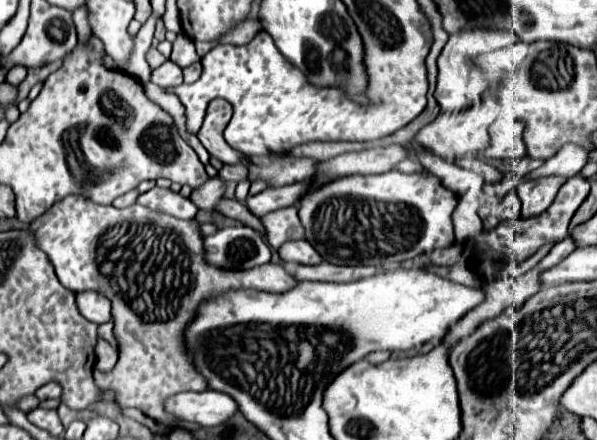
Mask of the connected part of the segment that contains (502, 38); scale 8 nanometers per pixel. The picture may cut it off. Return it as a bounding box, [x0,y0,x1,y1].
[435,30,517,112]

